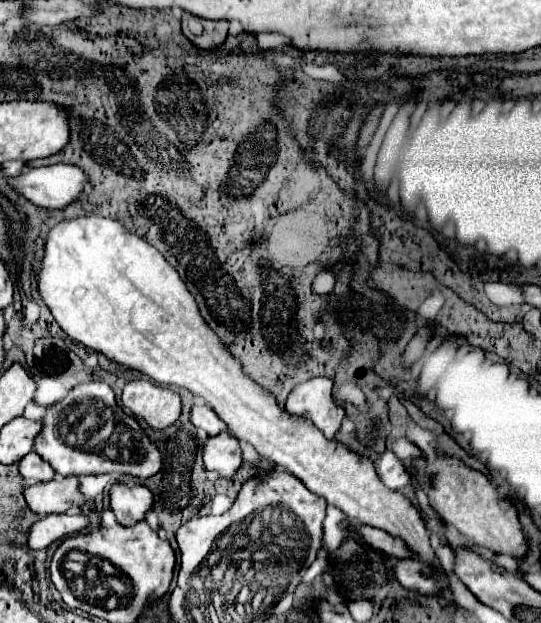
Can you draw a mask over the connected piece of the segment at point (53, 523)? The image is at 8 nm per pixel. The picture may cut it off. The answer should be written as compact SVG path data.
M51 514L39 518L27 532L27 546L31 550L43 550L49 544L63 540L81 532L87 526L87 518L83 514Z

